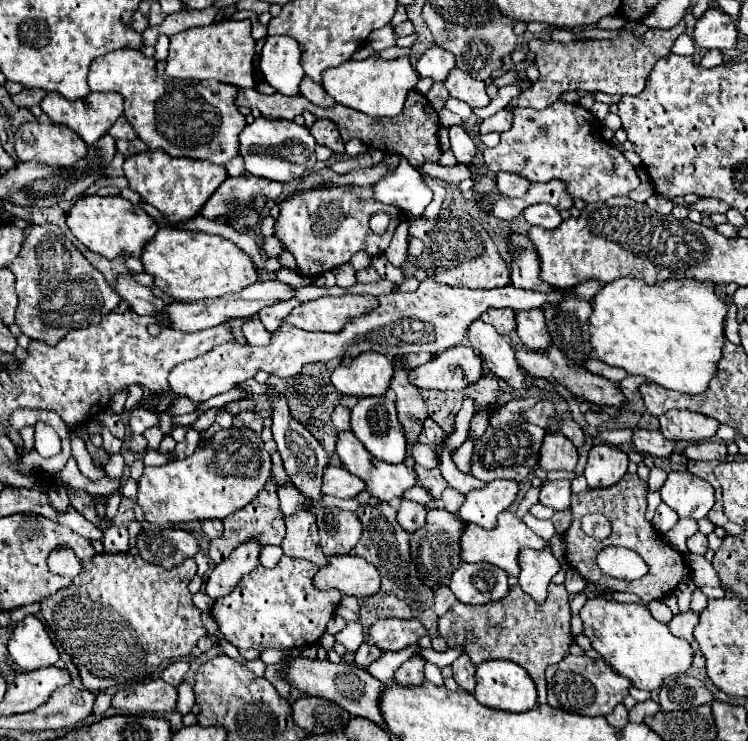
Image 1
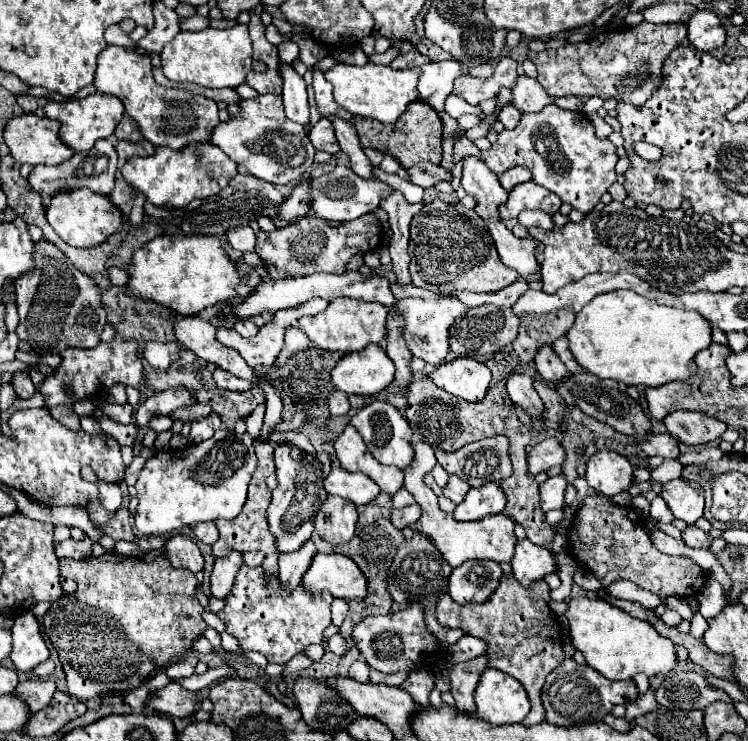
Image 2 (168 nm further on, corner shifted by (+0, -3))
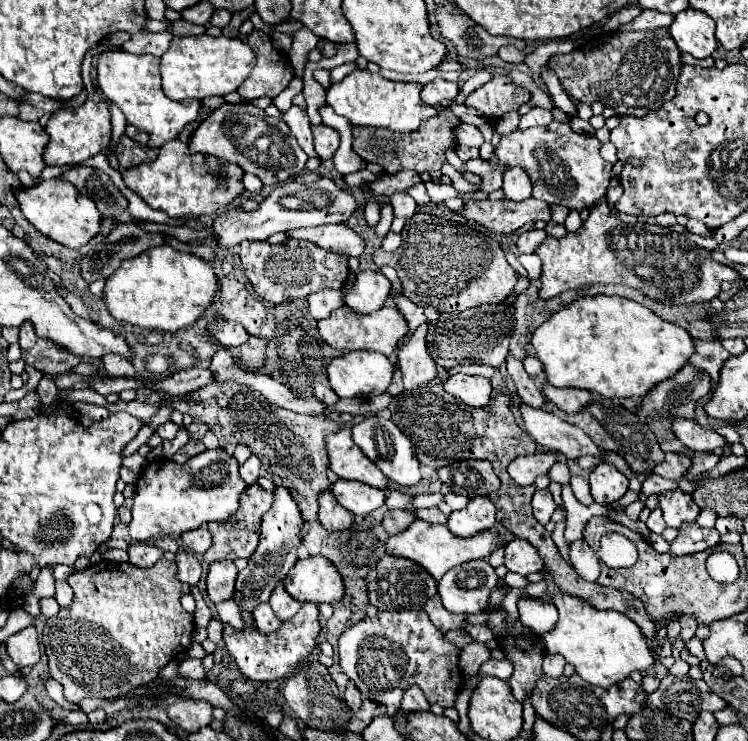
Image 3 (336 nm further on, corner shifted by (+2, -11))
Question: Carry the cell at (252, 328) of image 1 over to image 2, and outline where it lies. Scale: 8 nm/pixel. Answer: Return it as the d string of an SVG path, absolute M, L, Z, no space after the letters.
M238 320L238 322L234 324L234 330L236 330L240 336L244 336L244 338L252 338L252 336L256 336L256 332L258 332L258 328L256 328L256 324L254 324L252 320Z

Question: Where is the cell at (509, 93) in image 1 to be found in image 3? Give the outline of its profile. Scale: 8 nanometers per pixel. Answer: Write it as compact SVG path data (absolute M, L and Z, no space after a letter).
M356 70L348 74L342 82L330 84L326 90L326 102L334 108L336 114L348 118L358 126L382 126L392 132L412 132L426 118L438 116L439 111L422 102L420 98L422 84L418 82L392 82L380 74L370 74L368 70Z

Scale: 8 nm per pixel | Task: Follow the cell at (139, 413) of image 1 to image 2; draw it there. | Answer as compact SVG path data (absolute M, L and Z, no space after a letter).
M154 416L154 418L150 420L150 428L156 430L156 432L170 430L170 428L172 428L172 418L170 418L170 416Z

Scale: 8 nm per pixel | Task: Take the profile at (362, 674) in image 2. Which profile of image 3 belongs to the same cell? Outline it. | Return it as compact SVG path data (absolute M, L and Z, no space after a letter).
M348 684L346 686L346 692L344 692L346 696L344 696L344 700L346 700L346 704L350 706L350 708L360 708L360 704L362 704L362 696L360 696L360 690L356 688L356 684Z

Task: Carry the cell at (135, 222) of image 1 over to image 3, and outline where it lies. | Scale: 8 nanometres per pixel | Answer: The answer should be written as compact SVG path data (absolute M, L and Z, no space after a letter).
M48 180L48 182L36 182L32 188L22 188L16 192L16 200L28 218L30 224L36 226L44 236L52 238L54 242L66 246L66 248L82 248L88 240L92 240L102 226L102 216L96 208L96 204L80 194L74 184L64 180Z

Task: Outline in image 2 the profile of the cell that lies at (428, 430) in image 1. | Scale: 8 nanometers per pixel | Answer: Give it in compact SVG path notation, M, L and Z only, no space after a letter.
M484 438L472 442L454 454L436 450L438 464L448 472L456 474L474 488L480 488L488 482L500 482L512 474L512 464L508 458L508 438Z

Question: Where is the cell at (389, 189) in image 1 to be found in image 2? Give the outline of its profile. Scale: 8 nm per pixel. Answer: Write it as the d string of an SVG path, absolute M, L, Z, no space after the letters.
M336 166L332 172L320 176L320 178L310 178L310 212L314 216L326 218L326 220L356 220L374 208L378 208L380 200L388 196L392 188L384 182L376 180L362 180L352 172L352 168L346 166Z

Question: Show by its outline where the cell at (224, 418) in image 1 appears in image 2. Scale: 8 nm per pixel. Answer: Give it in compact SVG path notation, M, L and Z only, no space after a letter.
M210 412L210 416L206 416L204 420L198 420L198 422L192 424L190 436L188 436L190 444L198 444L198 442L202 442L202 440L208 440L220 426L222 426L220 416L214 414L214 412Z

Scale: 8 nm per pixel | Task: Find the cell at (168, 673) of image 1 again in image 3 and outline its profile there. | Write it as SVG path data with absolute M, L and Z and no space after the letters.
M184 658L178 666L178 676L188 678L188 680L204 680L206 678L202 662L196 658Z

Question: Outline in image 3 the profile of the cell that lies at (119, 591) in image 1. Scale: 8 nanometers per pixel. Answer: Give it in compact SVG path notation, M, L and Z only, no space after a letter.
M162 558L152 568L138 568L128 562L118 564L102 560L80 572L70 574L68 584L74 590L74 602L68 608L60 608L58 616L50 618L42 632L42 642L48 654L50 676L62 684L64 698L78 704L84 698L120 698L134 688L148 684L158 672L182 656L194 634L194 612L186 612L180 598L190 592L188 584L178 582L176 564Z

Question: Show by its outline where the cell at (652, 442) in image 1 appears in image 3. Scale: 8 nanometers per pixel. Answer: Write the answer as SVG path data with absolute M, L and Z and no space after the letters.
M666 454L664 462L654 466L654 474L670 480L680 480L682 474L690 468L690 458L684 454Z

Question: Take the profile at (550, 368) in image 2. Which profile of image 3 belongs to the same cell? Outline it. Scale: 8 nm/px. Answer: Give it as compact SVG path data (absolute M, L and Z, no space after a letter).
M544 382L542 394L564 412L578 412L582 406L590 404L590 392L580 388L556 388L550 382Z

